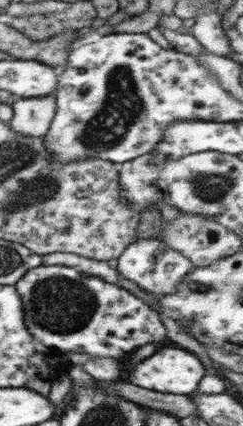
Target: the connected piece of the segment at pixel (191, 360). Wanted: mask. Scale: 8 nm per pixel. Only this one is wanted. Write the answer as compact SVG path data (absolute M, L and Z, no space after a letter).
M161 349L135 365L129 383L151 391L189 395L197 391L203 375L205 367L193 353L183 349Z

